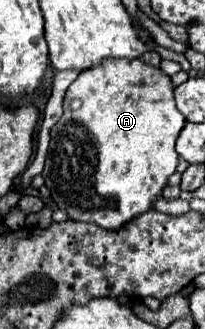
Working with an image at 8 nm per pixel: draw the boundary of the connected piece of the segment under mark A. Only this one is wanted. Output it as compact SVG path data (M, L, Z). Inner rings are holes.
M103 58L99 66L83 70L77 76L65 92L63 116L51 128L51 142L41 174L57 208L65 210L71 220L95 222L107 230L117 230L131 218L151 210L151 202L163 192L167 178L179 164L175 140L185 126L185 116L175 106L173 90L171 78L161 68L137 58ZM73 98L81 102L77 108L71 106Z

